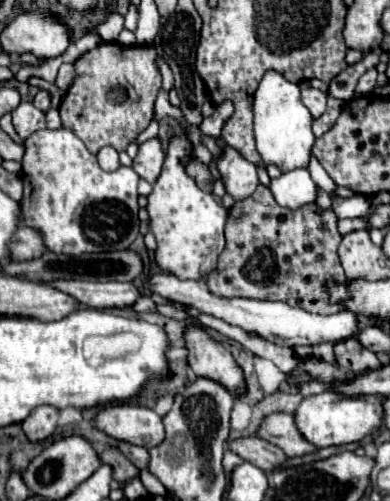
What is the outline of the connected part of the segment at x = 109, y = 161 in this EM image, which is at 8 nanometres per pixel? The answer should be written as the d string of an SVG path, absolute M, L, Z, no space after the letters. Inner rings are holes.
M104 147L100 153L98 153L98 163L104 171L116 171L120 167L120 161L118 161L118 151L114 147Z

